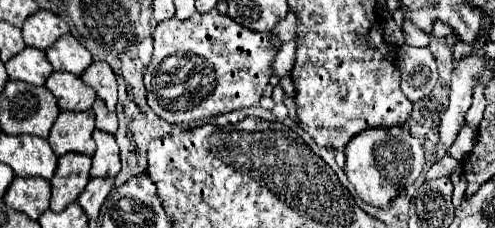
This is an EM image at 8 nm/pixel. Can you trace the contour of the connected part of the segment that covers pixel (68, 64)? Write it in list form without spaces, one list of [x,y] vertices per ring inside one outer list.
[[[70,33],[62,35],[62,39],[58,39],[58,43],[54,43],[54,47],[46,51],[46,55],[54,71],[68,71],[80,75],[86,67],[92,65],[92,55],[88,53],[88,49],[78,43]]]

